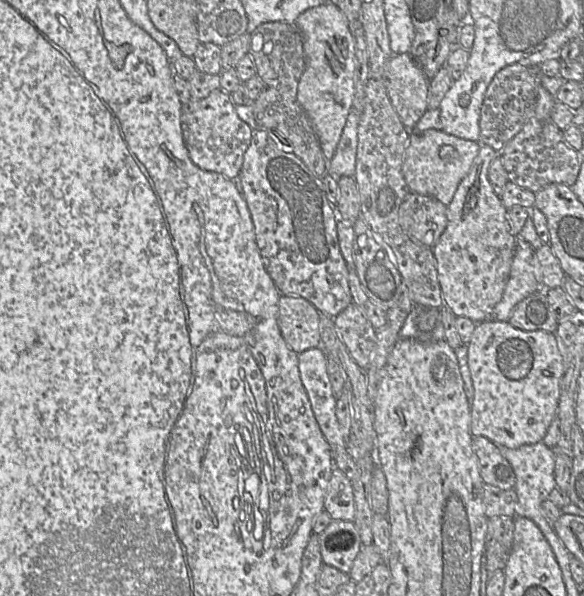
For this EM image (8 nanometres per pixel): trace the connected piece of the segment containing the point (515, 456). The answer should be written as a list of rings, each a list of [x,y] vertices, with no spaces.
[[[542,442],[523,445],[517,449],[509,449],[502,445],[496,446],[501,455],[510,463],[516,477],[516,484],[514,487],[514,491],[517,495],[517,504],[515,507],[516,517],[524,517],[533,521],[536,526],[542,529],[547,535],[549,523],[542,512],[542,503],[548,499],[553,489],[557,489],[554,478],[554,468],[555,456],[559,452],[557,449],[549,449]]]

